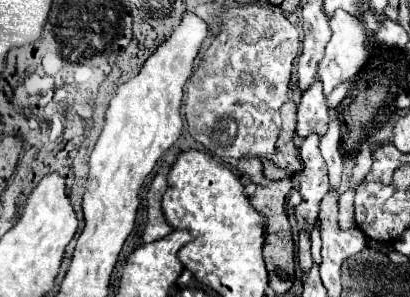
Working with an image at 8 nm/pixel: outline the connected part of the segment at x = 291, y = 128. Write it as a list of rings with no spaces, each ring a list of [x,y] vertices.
[[[287,100],[281,106],[283,126],[281,126],[281,134],[275,144],[275,152],[261,158],[263,176],[267,176],[267,180],[291,178],[293,174],[301,170],[299,142],[295,138],[295,112],[297,112],[297,106],[291,100]]]

